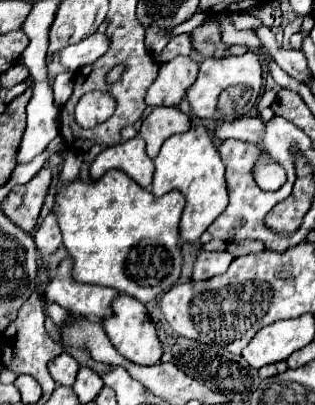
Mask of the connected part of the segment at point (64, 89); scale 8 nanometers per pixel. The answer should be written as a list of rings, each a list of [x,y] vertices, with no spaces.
[[[65,71],[61,75],[57,75],[55,83],[53,83],[53,93],[55,93],[55,105],[61,107],[65,105],[65,101],[71,97],[73,93],[73,73]]]

